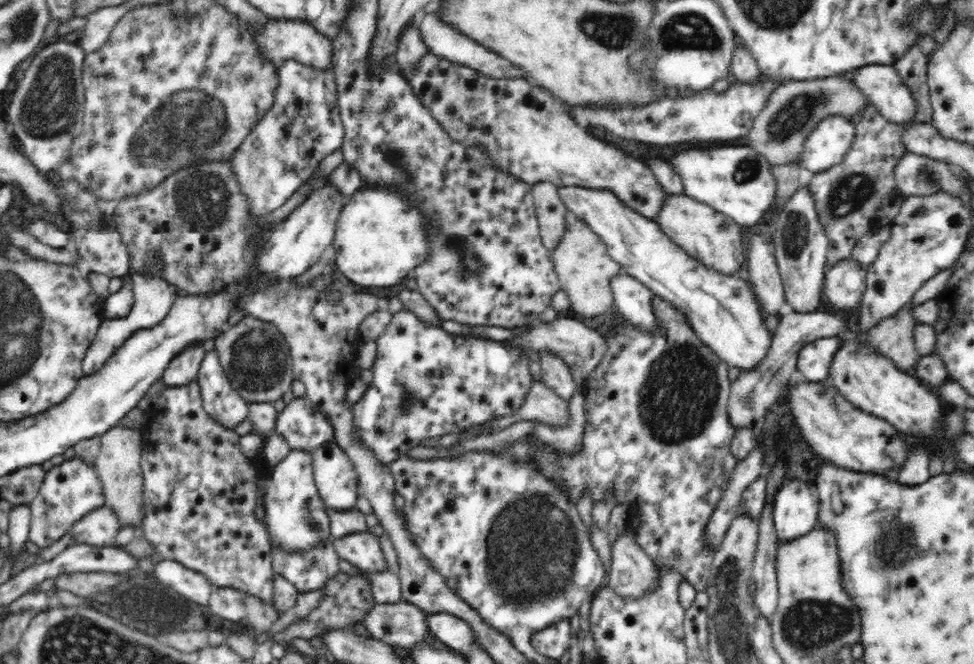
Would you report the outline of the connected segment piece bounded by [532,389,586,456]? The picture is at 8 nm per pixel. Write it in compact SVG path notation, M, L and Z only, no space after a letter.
M579 389L574 392L572 400L566 400L570 407L570 415L572 415L572 424L564 426L564 428L554 428L546 426L538 421L536 428L532 430L538 440L543 443L549 450L567 454L568 456L576 456L582 452L584 448L584 430L586 430L586 414L584 414L583 395Z

